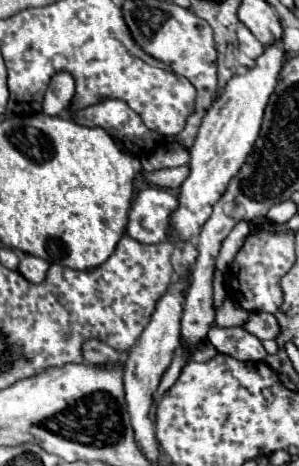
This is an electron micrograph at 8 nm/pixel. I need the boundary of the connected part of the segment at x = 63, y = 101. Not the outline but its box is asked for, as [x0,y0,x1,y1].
[42,72,74,116]

